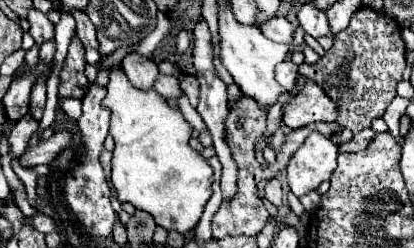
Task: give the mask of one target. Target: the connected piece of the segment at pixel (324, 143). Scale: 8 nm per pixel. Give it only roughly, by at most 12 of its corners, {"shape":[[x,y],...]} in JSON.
{"shape":[[310,133],[288,163],[296,197],[318,189],[336,169],[338,145]]}

